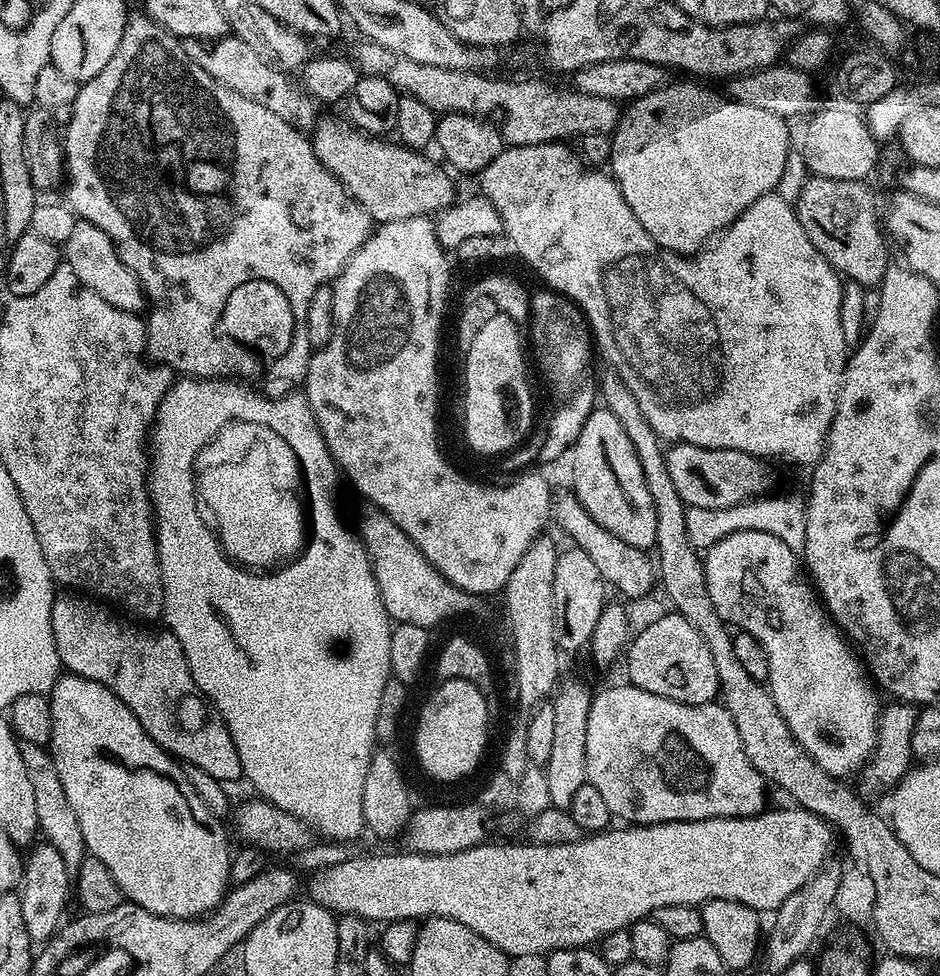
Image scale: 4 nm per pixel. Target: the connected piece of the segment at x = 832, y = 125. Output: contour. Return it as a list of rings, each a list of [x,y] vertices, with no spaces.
[[[828,108],[819,112],[807,121],[808,129],[804,132],[802,151],[809,173],[822,178],[867,181],[867,176],[876,168],[881,145],[870,134],[863,115],[855,116],[844,108]]]

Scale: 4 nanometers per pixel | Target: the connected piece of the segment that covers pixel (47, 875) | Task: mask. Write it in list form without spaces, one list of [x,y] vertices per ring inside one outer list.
[[[40,842],[32,850],[29,856],[27,853],[22,864],[22,879],[18,885],[18,895],[22,902],[22,922],[26,922],[26,934],[33,945],[40,946],[51,940],[61,927],[74,882],[70,877],[68,864],[62,858],[62,854],[54,850],[52,844]]]

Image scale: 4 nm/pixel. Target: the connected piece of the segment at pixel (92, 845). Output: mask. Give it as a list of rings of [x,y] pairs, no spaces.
[[[61,674],[48,696],[50,714],[52,715],[52,742],[50,751],[54,758],[54,766],[58,766],[58,778],[62,778],[62,787],[66,790],[66,799],[78,817],[78,826],[82,826],[82,838],[87,855],[98,858],[98,862],[106,865],[106,870],[114,874],[114,882],[118,882],[125,901],[142,906],[142,910],[150,910],[150,914],[169,916],[175,920],[195,920],[215,912],[224,901],[232,879],[233,849],[228,849],[228,836],[224,833],[222,820],[210,814],[201,798],[194,792],[186,780],[182,767],[172,756],[143,729],[142,723],[131,712],[130,707],[120,701],[114,693],[104,685],[90,678],[71,674]]]

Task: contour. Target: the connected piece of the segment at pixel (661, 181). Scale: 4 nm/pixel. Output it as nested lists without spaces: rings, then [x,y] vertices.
[[[684,78],[681,84],[669,82],[663,88],[654,90],[642,98],[631,101],[623,109],[618,126],[611,135],[612,158],[610,161],[610,172],[616,181],[616,185],[622,190],[630,210],[634,210],[634,218],[638,218],[638,222],[642,222],[646,234],[650,234],[650,238],[654,242],[658,242],[658,246],[686,257],[699,252],[713,237],[723,232],[729,224],[736,221],[749,206],[754,202],[758,202],[758,198],[776,192],[776,187],[782,178],[782,170],[786,167],[786,158],[790,151],[790,145],[788,145],[789,121],[785,117],[778,114],[770,114],[766,110],[758,110],[754,106],[746,106],[742,102],[733,100],[724,94],[719,96],[718,93],[711,92],[710,89],[703,88],[700,84],[704,85],[703,83],[693,82],[691,79]]]

